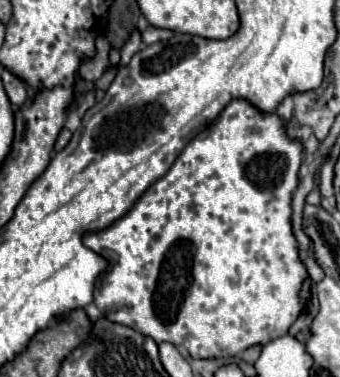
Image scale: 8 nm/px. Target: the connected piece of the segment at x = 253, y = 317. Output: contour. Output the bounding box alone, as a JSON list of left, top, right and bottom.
[82,99,308,359]

